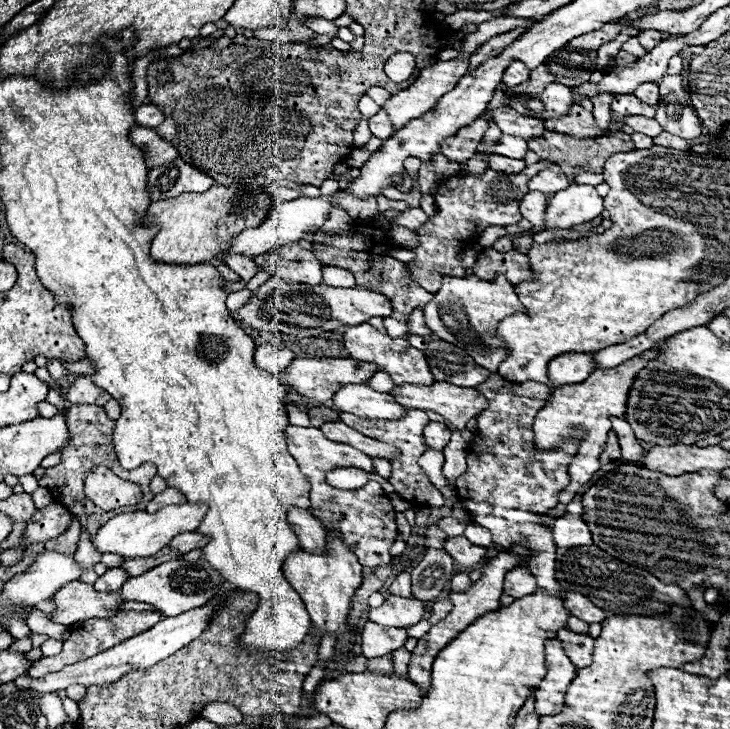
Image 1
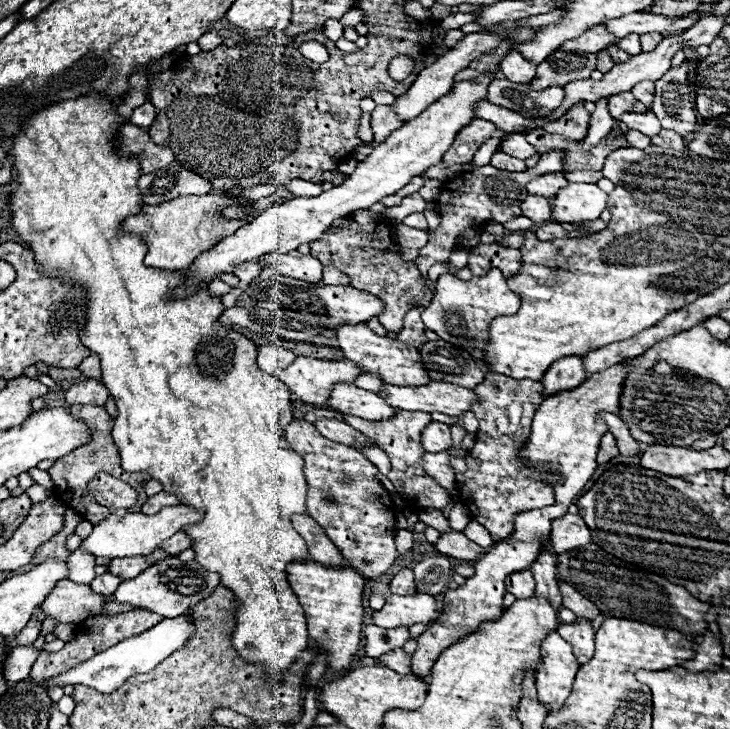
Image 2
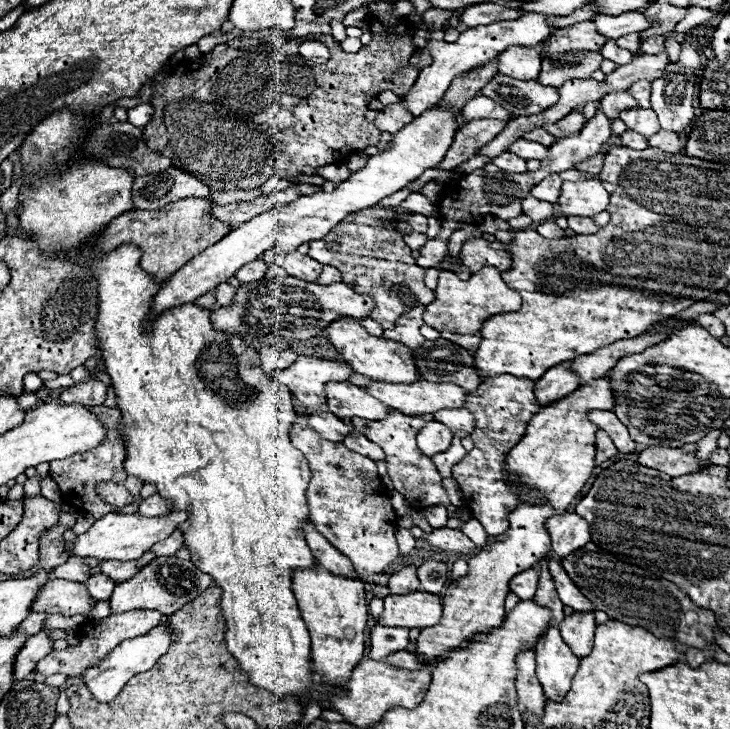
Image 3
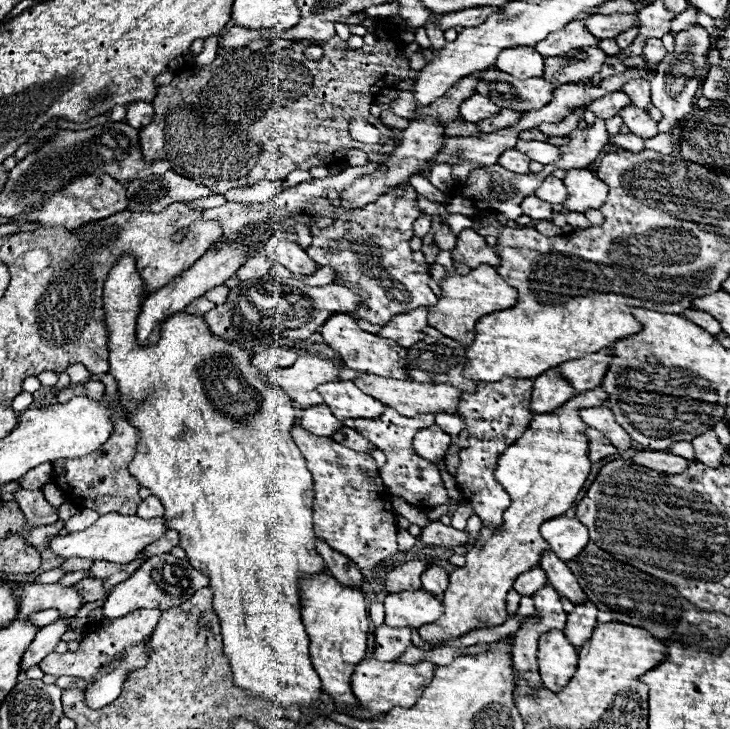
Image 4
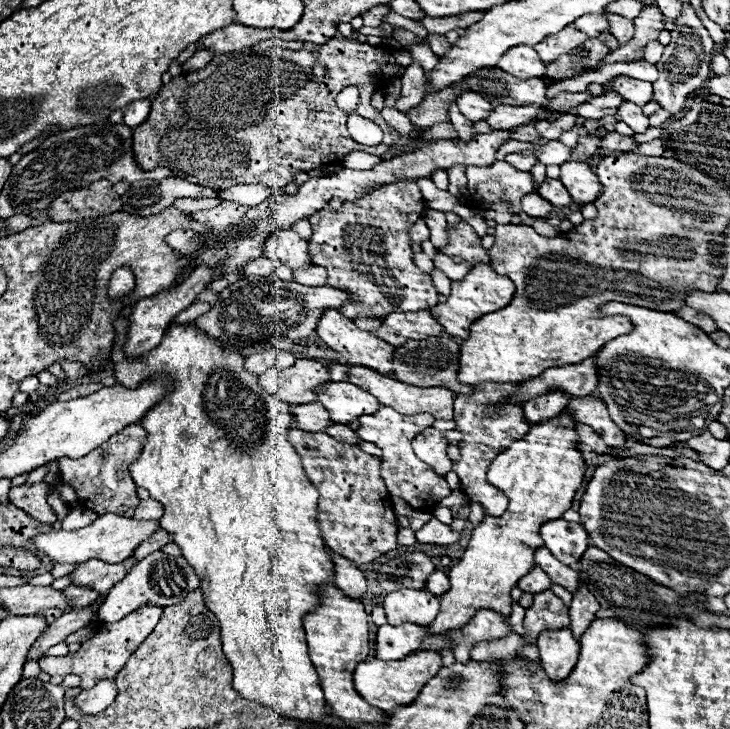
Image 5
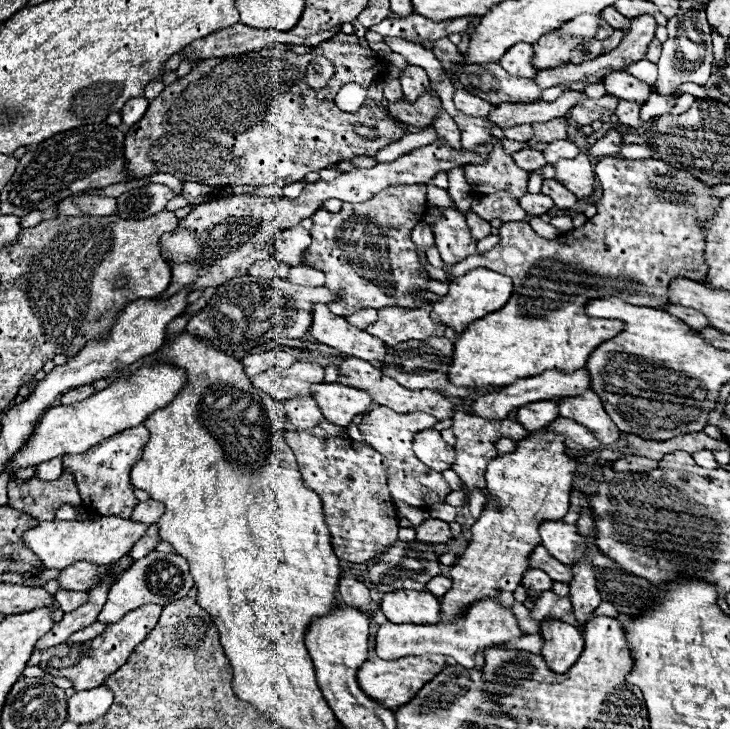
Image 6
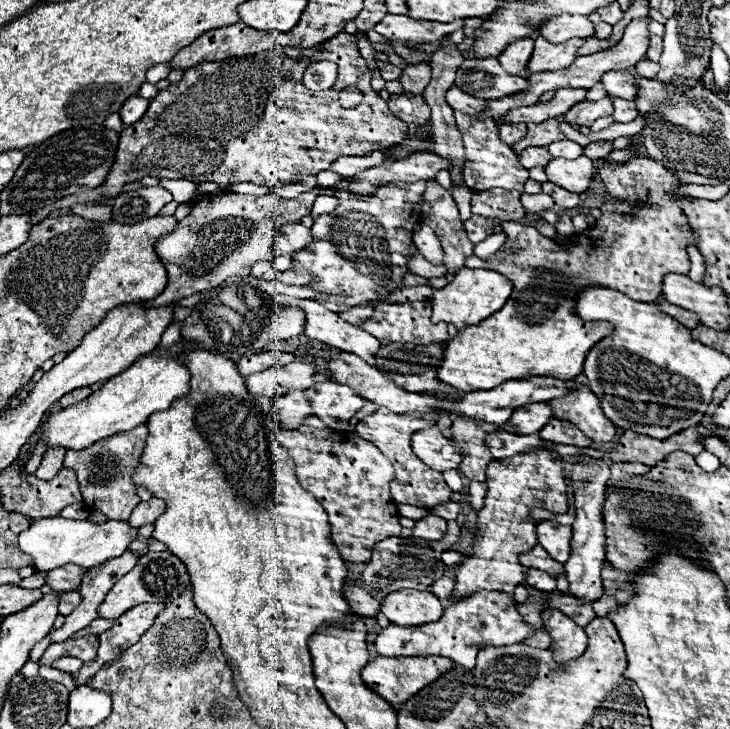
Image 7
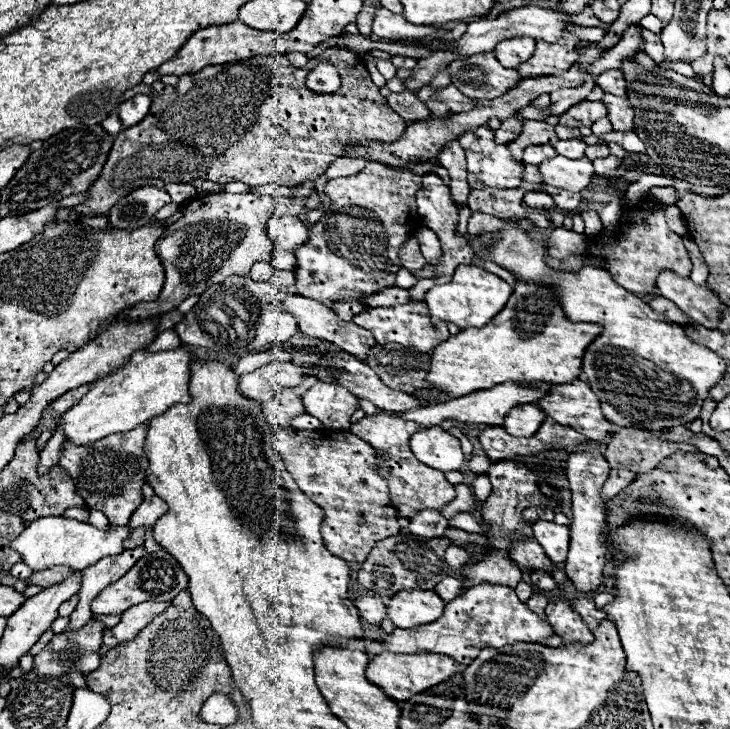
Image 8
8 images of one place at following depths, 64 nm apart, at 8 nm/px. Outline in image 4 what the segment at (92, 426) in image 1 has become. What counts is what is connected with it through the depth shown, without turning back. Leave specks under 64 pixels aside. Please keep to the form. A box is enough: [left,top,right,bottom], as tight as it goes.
[52,420,140,516]

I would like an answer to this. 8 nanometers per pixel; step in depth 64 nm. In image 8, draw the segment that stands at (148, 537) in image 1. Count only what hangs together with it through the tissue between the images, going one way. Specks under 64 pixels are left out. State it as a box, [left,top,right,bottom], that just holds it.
[8,516,130,570]

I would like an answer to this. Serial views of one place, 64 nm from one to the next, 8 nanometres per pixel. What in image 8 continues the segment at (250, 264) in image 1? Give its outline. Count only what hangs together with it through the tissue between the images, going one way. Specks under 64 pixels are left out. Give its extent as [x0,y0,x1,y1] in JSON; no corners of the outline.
[248,262,270,282]

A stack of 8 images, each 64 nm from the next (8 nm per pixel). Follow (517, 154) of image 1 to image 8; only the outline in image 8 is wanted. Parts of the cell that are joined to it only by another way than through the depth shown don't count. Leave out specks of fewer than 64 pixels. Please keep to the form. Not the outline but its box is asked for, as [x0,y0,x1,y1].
[552,138,588,158]

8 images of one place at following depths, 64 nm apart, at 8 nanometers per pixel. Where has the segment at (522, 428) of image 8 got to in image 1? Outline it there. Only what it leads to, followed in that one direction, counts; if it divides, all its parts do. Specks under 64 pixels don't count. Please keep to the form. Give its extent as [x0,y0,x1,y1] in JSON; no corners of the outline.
[548,354,596,388]

